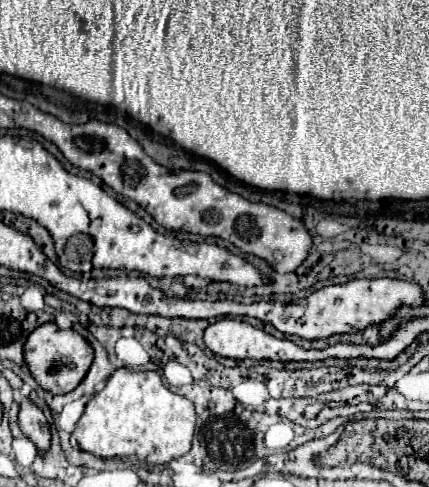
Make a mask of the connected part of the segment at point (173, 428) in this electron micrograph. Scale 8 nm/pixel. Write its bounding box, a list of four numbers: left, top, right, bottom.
[70,368,197,466]

